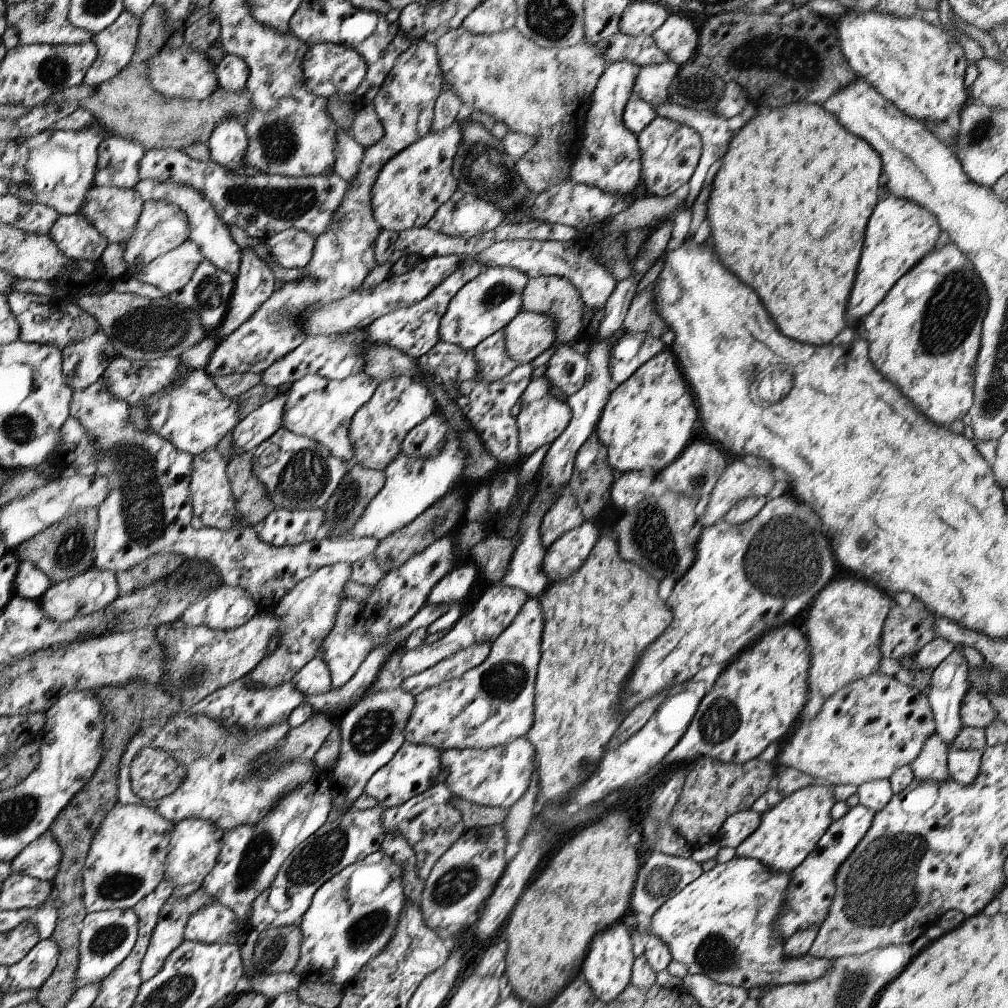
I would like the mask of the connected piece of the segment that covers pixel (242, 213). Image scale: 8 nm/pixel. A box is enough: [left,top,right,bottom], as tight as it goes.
[139,149,349,241]

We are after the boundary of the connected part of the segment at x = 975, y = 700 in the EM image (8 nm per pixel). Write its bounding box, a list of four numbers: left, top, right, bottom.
[961,690,997,729]

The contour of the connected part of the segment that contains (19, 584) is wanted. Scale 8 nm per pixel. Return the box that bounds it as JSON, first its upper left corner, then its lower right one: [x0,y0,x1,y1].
[15,561,51,601]

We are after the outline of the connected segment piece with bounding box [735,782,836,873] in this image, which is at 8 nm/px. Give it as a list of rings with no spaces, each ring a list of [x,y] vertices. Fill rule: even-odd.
[[[816,782],[812,785],[806,785],[804,788],[790,793],[766,812],[761,814],[760,826],[748,837],[740,846],[735,848],[739,857],[748,857],[759,860],[767,869],[776,872],[791,873],[813,850],[818,840],[828,830],[833,821],[830,817],[830,810],[836,803],[835,794],[832,786]]]

